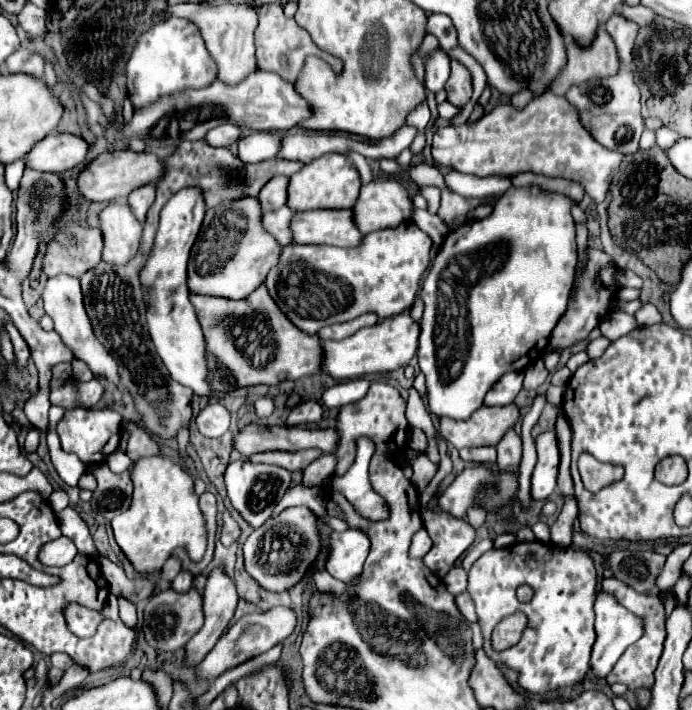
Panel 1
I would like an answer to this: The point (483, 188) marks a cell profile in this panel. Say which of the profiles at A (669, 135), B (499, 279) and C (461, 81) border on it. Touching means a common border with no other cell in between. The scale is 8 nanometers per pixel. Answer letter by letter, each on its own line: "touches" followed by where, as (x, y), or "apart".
A: apart
B: touches (505, 191)
C: apart

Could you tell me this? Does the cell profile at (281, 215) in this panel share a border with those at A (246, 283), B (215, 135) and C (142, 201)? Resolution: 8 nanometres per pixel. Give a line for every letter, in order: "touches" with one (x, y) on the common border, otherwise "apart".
A: touches (269, 231)
B: apart
C: apart

